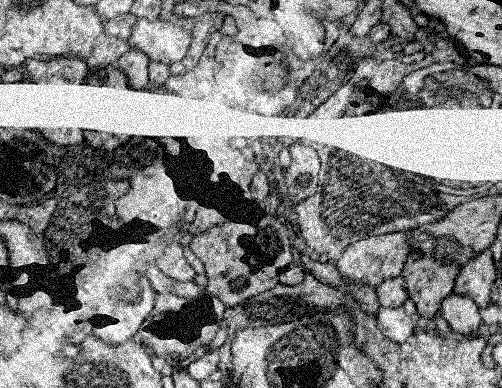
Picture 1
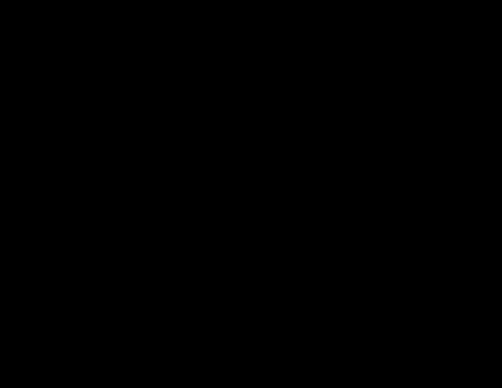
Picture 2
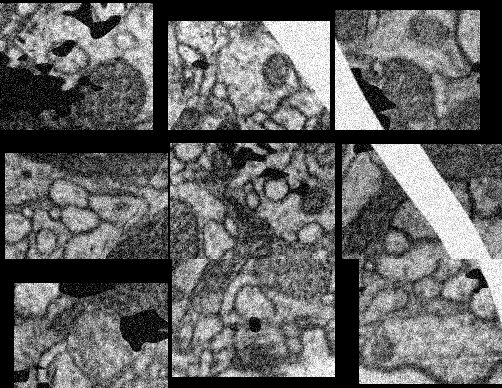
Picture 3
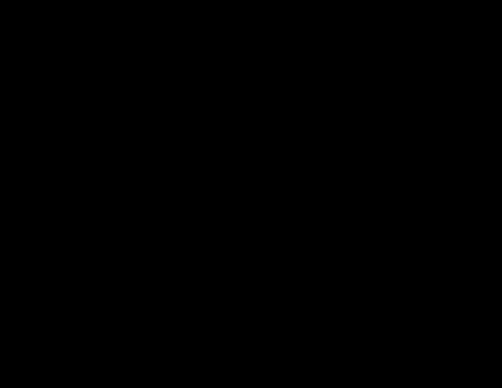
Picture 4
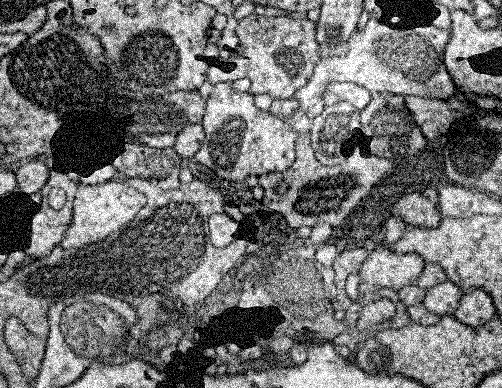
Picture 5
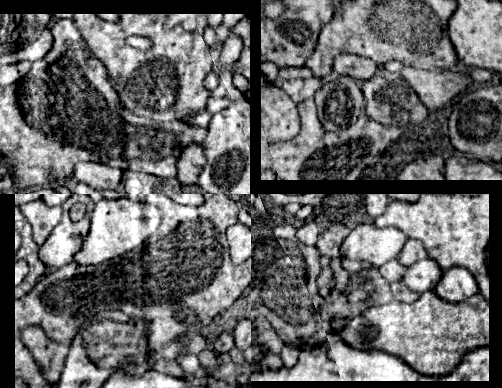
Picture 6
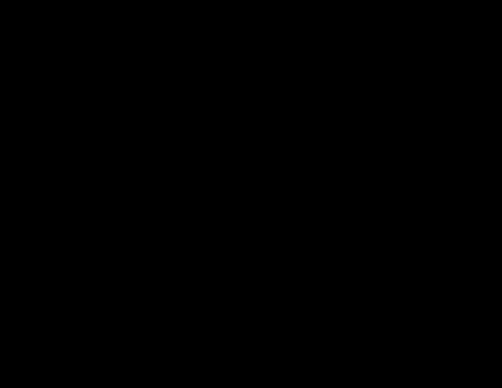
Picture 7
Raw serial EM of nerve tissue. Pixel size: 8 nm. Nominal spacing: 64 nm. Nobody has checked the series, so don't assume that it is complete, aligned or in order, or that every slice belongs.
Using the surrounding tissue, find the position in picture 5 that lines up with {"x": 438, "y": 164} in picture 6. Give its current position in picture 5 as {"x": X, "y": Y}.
{"x": 433, "y": 193}

